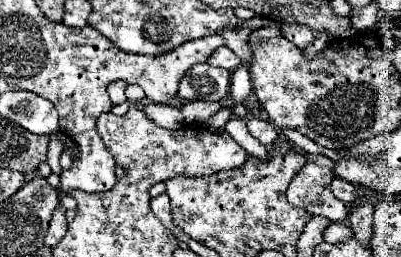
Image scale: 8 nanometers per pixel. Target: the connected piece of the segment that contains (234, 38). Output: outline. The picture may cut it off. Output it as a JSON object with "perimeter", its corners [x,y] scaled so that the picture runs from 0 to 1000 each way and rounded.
{"perimeter":[[[636,62],[621,82],[596,78],[586,113],[564,113],[551,121],[551,136],[566,152],[566,183],[611,245],[621,253],[631,214],[626,214],[626,191],[621,191],[621,167],[616,167],[616,144],[628,117],[656,105],[663,89],[656,82],[656,66]]]}

